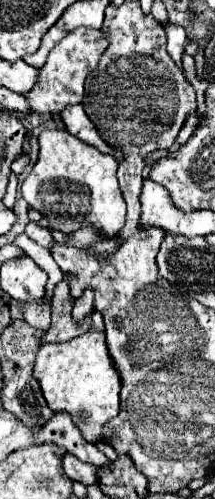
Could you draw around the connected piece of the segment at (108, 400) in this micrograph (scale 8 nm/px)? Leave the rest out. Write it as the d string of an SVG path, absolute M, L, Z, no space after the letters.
M90 329L66 343L44 345L36 355L34 375L40 381L50 409L68 411L90 443L96 443L102 437L102 427L120 411L122 377L110 357L104 329Z

